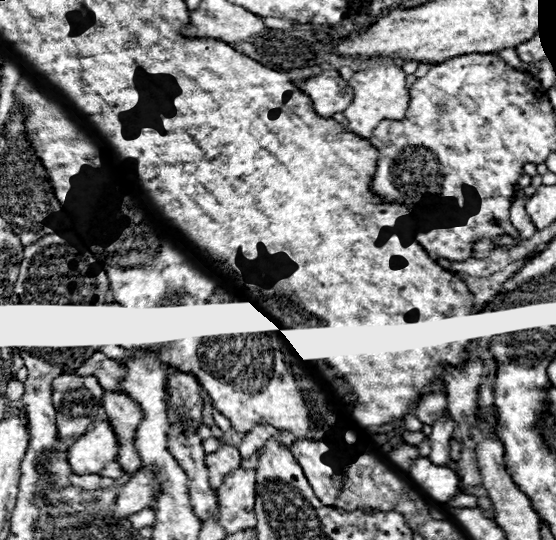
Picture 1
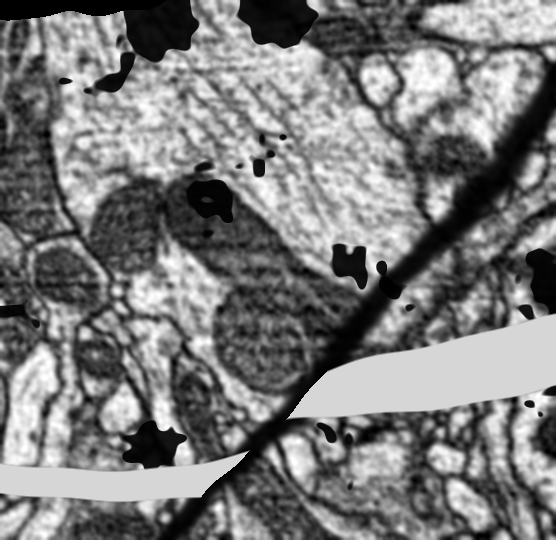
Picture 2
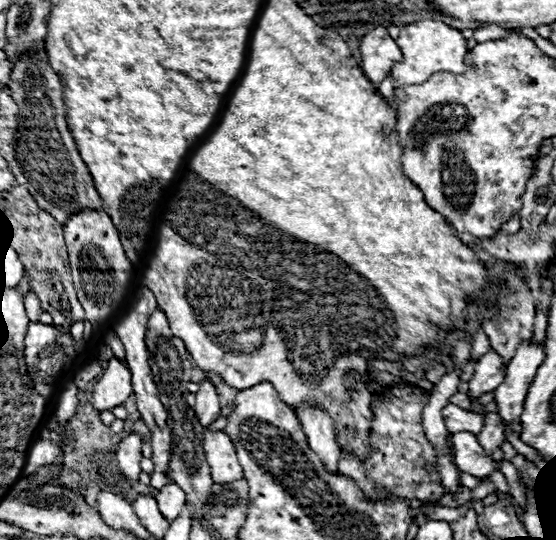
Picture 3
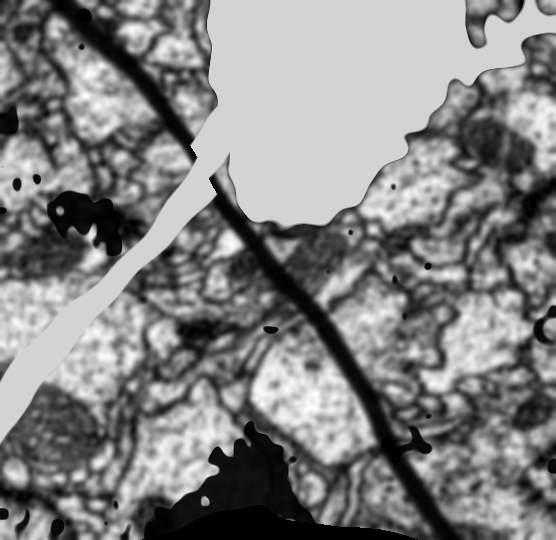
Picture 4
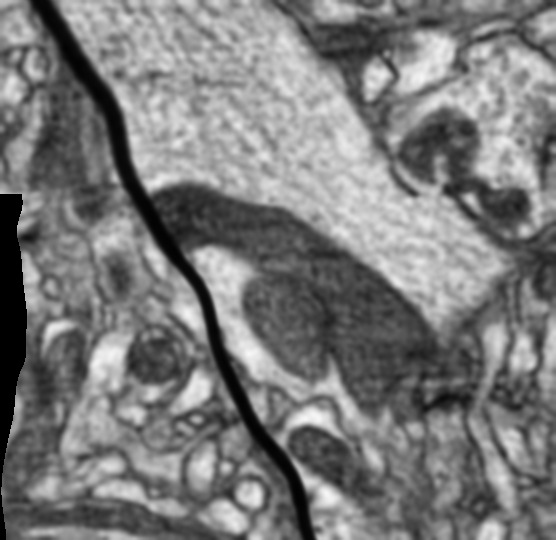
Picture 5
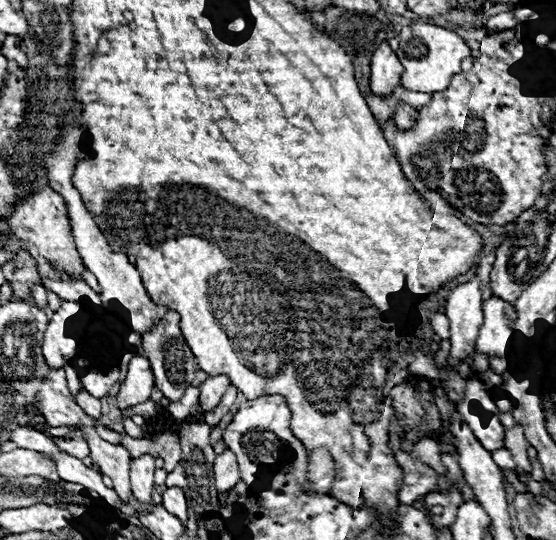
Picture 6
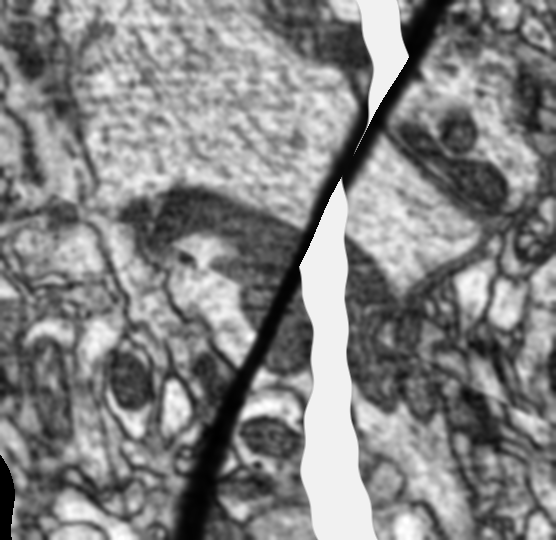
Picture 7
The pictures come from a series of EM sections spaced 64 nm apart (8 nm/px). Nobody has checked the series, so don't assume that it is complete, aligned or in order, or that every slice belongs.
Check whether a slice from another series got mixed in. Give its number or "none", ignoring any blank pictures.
4

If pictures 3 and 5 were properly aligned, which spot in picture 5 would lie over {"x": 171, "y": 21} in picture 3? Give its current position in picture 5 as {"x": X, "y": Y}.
{"x": 161, "y": 25}

